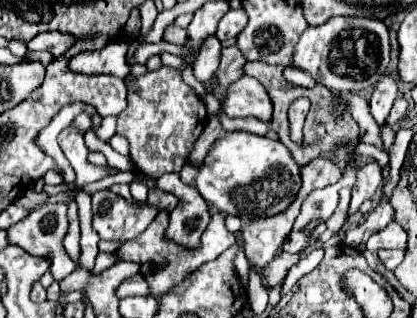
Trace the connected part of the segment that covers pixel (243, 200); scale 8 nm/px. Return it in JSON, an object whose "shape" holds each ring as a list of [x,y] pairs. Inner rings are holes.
{"shape":[[[227,131],[209,149],[195,177],[195,187],[201,197],[221,213],[261,219],[277,215],[291,205],[301,189],[301,177],[299,165],[281,141],[247,131]]]}

